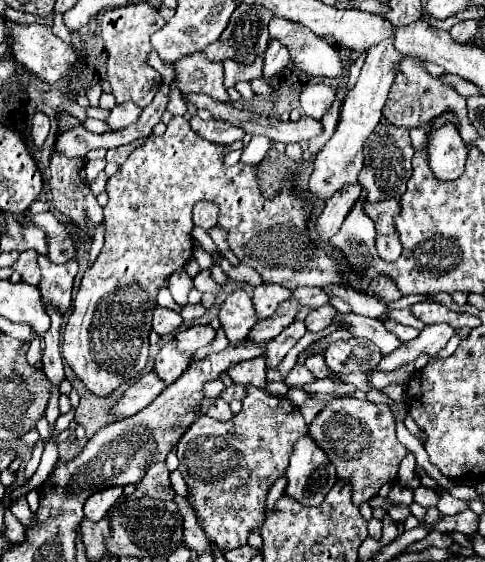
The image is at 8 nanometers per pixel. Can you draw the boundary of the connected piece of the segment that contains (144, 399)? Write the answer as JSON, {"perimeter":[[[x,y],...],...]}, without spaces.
{"perimeter":[[[149,372],[141,376],[137,382],[133,382],[125,394],[117,400],[117,404],[111,408],[111,416],[115,420],[123,420],[125,416],[133,416],[139,410],[143,410],[155,396],[163,392],[165,384],[157,378],[155,372]]]}

